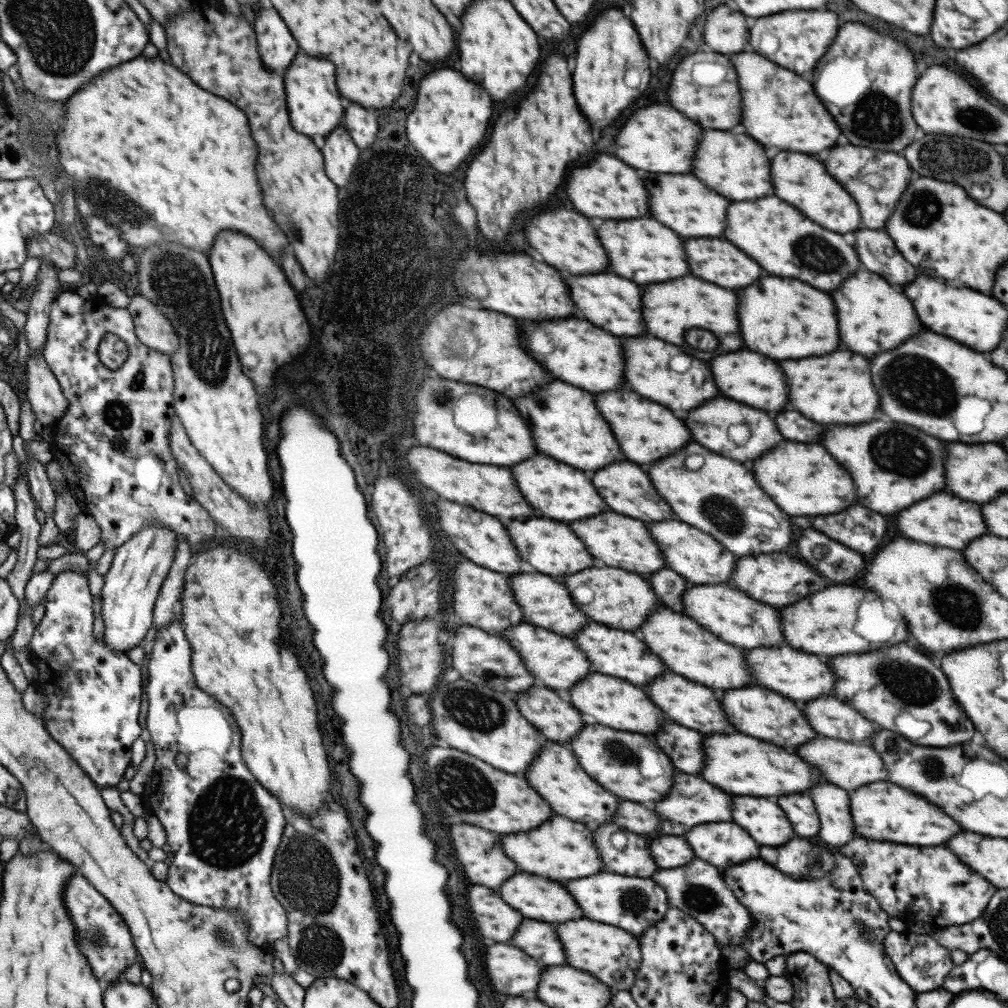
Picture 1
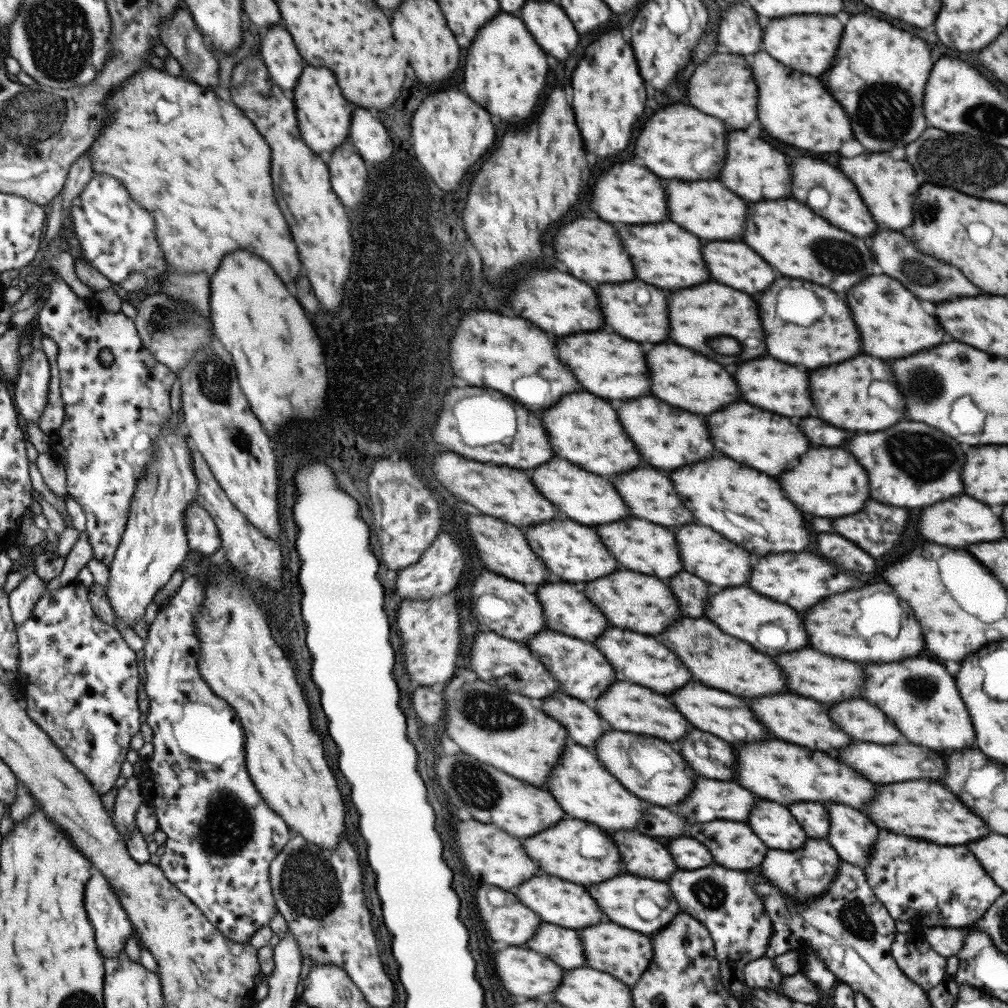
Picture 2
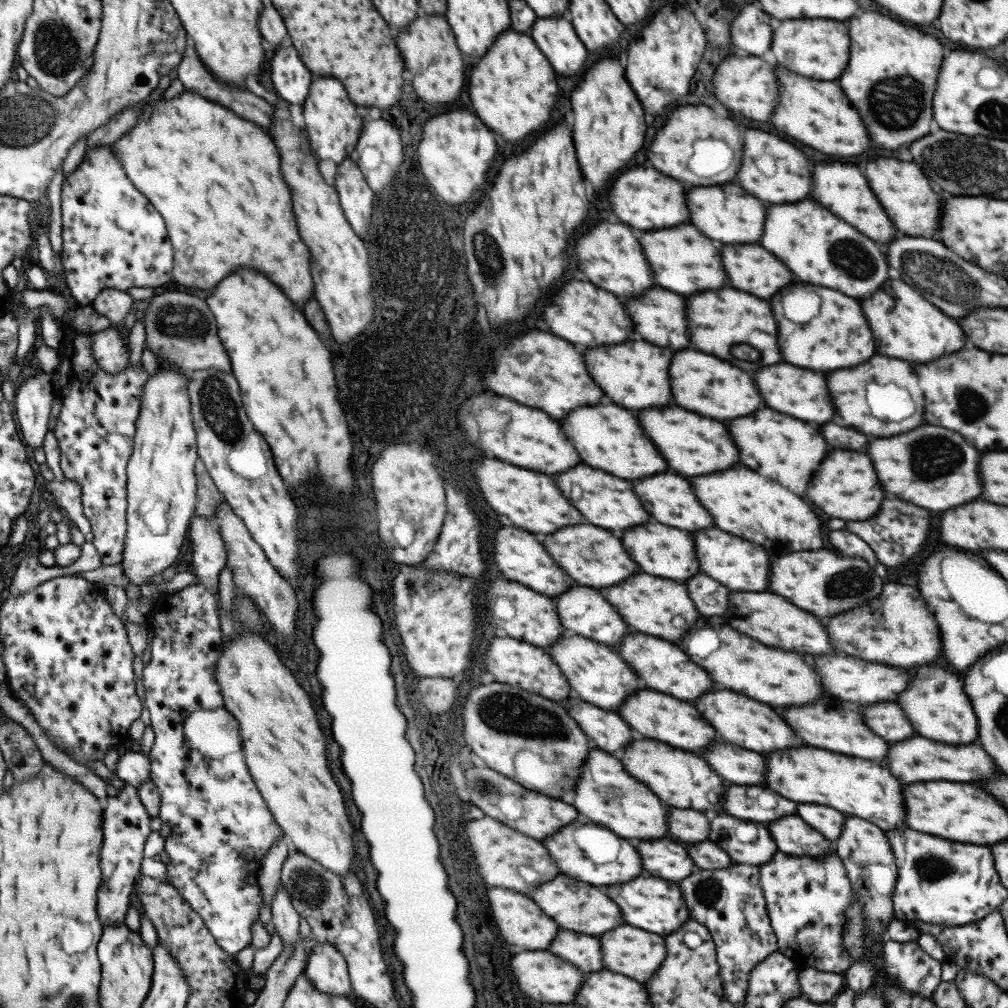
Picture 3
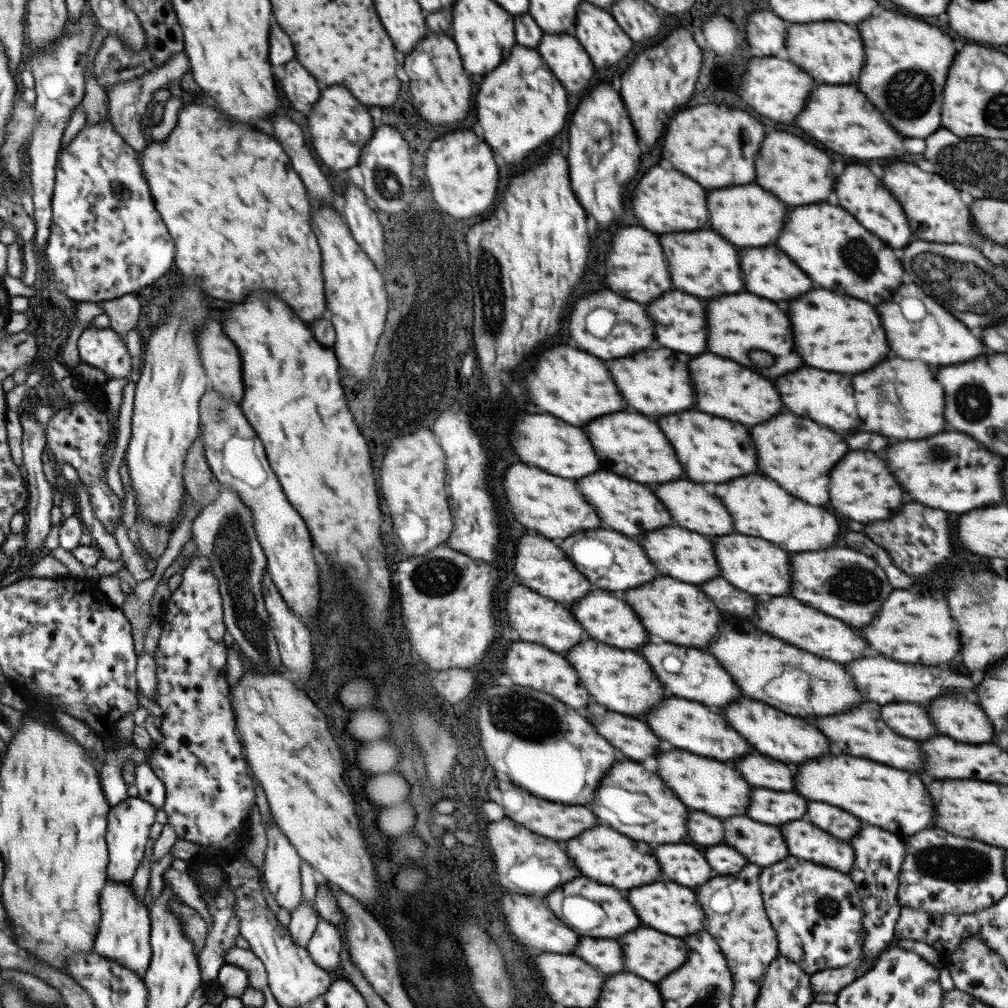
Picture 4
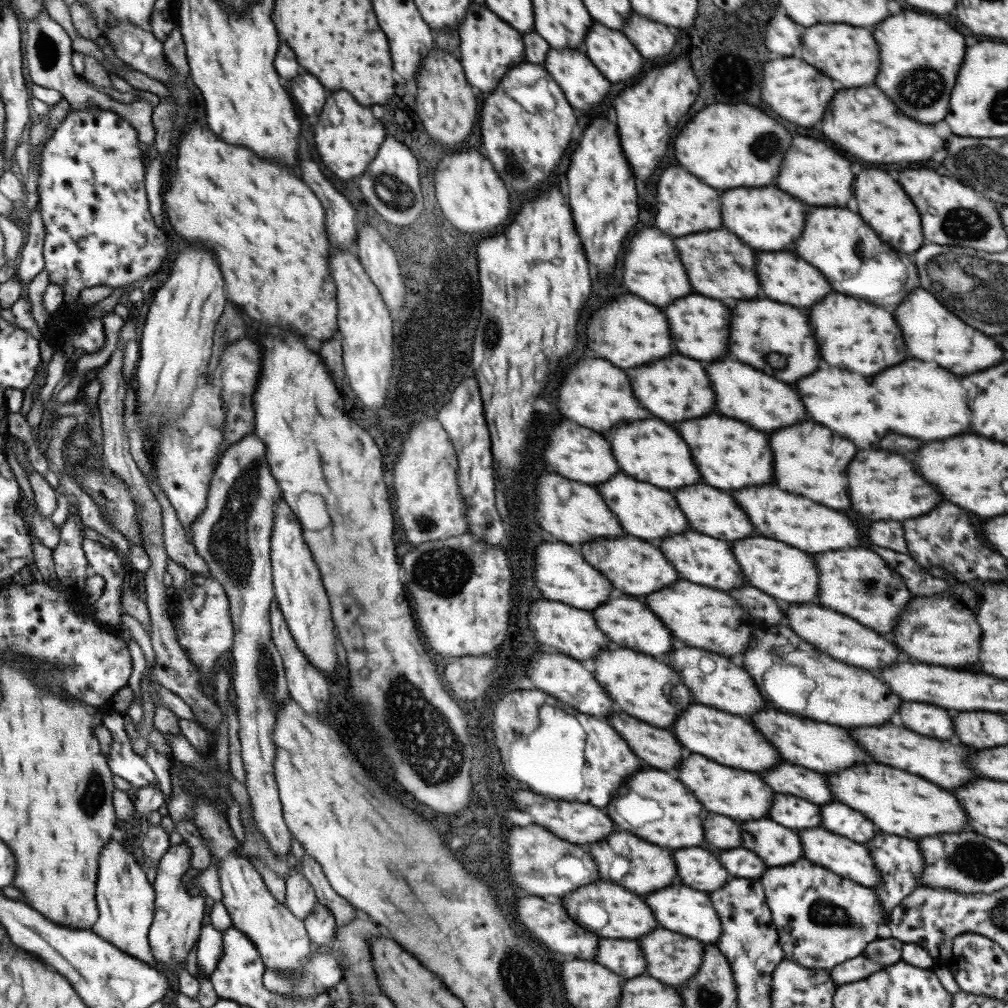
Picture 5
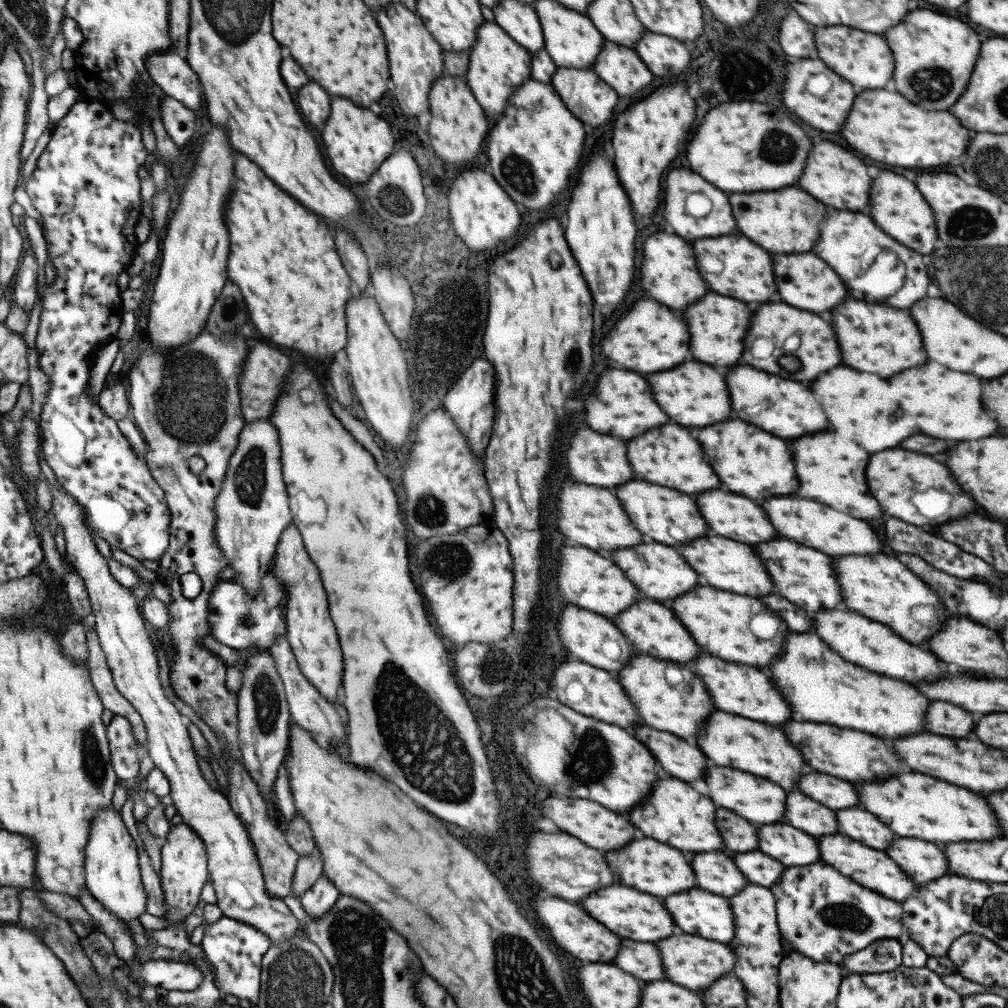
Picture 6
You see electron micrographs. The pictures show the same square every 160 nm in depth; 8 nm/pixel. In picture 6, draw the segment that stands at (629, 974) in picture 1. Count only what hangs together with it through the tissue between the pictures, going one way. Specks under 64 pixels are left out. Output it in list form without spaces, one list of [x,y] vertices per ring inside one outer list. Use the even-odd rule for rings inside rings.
[[[671,934],[663,940],[655,942],[659,954],[661,954],[661,966],[665,972],[665,978],[673,984],[685,986],[689,990],[701,990],[707,988],[715,978],[719,978],[723,973],[733,973],[733,953],[732,950],[719,944],[719,942],[709,942],[705,938],[695,938],[691,934]]]

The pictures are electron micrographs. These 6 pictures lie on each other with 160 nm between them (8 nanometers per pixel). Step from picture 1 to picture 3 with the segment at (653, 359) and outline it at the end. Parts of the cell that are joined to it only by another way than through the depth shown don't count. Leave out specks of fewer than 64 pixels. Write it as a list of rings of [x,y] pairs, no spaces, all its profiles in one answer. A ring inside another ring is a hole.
[[[693,350],[675,352],[669,364],[669,384],[671,384],[673,402],[677,406],[715,420],[747,416],[753,410],[763,408],[751,378],[743,370],[703,352],[693,352]]]

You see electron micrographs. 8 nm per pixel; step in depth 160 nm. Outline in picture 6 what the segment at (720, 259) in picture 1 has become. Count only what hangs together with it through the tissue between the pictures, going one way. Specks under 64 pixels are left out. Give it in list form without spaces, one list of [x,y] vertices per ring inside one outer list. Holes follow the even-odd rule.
[[[809,252],[773,256],[771,270],[773,270],[779,298],[781,298],[781,302],[785,302],[789,306],[809,310],[809,312],[823,312],[823,310],[831,310],[833,306],[843,302],[845,288],[843,288],[841,280],[835,276],[835,272],[831,272],[831,268],[823,260],[819,260],[817,256],[813,256]]]

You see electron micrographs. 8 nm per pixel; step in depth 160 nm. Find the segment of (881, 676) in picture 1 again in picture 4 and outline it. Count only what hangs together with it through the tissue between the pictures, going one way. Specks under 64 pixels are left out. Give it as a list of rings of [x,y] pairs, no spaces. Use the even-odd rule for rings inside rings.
[[[941,694],[929,704],[927,714],[937,734],[967,744],[991,742],[993,728],[985,713],[959,694]]]

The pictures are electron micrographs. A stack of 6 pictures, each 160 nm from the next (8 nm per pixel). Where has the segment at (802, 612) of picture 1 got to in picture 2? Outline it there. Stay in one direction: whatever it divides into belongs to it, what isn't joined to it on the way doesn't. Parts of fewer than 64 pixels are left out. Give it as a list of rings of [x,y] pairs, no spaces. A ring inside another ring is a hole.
[[[877,582],[875,584],[861,585],[855,590],[847,590],[847,592],[833,593],[827,596],[825,600],[821,600],[819,604],[811,606],[811,610],[803,612],[801,614],[801,624],[807,632],[807,638],[809,638],[809,646],[813,650],[819,650],[823,654],[829,654],[829,656],[835,656],[835,658],[843,658],[843,660],[849,660],[849,662],[893,662],[893,660],[899,660],[899,658],[907,658],[907,656],[915,656],[919,654],[919,650],[923,648],[923,636],[921,636],[921,630],[911,614],[911,608],[907,606],[908,602],[900,599],[898,604],[901,606],[901,630],[895,638],[889,638],[886,635],[873,635],[869,640],[863,638],[853,622],[861,616],[861,610],[859,610],[859,600],[863,596],[868,596],[873,593],[873,590],[881,591],[883,593],[891,593],[897,599],[897,593],[891,586],[884,582]],[[831,620],[835,620],[835,624],[843,624],[843,626],[835,626]],[[851,624],[851,626],[849,626]],[[881,638],[881,640],[879,640]]]

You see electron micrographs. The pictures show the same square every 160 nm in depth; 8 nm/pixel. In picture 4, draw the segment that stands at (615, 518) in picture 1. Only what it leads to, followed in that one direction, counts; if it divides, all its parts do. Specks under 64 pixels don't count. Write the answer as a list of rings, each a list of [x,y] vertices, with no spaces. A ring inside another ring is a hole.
[[[667,526],[667,528],[645,534],[641,548],[645,550],[645,556],[649,558],[649,562],[663,576],[677,578],[677,580],[689,582],[689,584],[701,584],[701,582],[707,582],[707,580],[719,576],[711,544],[701,534],[695,534],[695,532],[689,532],[689,530],[683,530],[683,528]]]

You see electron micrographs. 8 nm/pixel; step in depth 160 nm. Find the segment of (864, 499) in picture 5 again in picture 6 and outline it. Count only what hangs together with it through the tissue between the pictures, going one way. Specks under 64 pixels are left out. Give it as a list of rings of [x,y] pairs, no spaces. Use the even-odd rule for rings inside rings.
[[[891,448],[891,450],[881,450],[873,456],[869,456],[867,466],[865,466],[865,482],[869,488],[869,494],[879,502],[881,512],[895,516],[903,522],[921,526],[925,518],[921,518],[915,510],[915,506],[909,502],[915,492],[923,492],[926,488],[943,488],[945,492],[951,494],[951,504],[949,508],[949,519],[954,519],[963,515],[977,514],[977,507],[971,498],[963,496],[963,492],[957,488],[957,484],[953,482],[951,474],[947,478],[947,468],[939,462],[935,462],[929,456],[923,454],[915,454],[909,450],[899,450],[899,448]],[[939,482],[939,484],[937,484]]]

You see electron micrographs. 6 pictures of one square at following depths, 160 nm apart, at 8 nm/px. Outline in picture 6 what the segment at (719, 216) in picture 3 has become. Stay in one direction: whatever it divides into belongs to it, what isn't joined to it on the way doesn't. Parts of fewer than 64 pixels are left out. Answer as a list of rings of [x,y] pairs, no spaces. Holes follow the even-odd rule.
[[[783,188],[755,194],[729,194],[727,198],[731,204],[731,214],[735,218],[737,230],[763,250],[777,254],[807,252],[817,238],[819,222],[825,218],[827,210],[821,202],[811,200],[799,188]]]

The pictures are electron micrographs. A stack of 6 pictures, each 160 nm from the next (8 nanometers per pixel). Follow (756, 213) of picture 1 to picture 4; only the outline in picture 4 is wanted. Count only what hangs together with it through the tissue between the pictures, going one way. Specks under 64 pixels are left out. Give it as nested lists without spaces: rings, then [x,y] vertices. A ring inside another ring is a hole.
[[[813,204],[787,210],[775,244],[811,278],[811,282],[869,304],[879,304],[891,298],[904,275],[901,262],[891,247],[859,226],[855,218],[851,218],[851,214],[839,206]]]

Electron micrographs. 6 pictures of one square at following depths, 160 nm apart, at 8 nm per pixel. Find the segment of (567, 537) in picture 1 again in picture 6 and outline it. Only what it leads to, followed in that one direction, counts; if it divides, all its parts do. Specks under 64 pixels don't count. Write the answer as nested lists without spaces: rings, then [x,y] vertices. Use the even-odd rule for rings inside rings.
[[[639,544],[639,546],[631,546],[631,548],[621,548],[621,550],[613,550],[611,556],[615,566],[619,566],[619,570],[623,570],[623,574],[627,576],[629,582],[635,584],[635,588],[649,596],[649,598],[657,598],[657,600],[669,600],[675,598],[683,592],[687,592],[691,586],[697,584],[697,578],[693,574],[693,570],[683,562],[683,558],[671,548],[671,546],[663,546],[663,544]]]

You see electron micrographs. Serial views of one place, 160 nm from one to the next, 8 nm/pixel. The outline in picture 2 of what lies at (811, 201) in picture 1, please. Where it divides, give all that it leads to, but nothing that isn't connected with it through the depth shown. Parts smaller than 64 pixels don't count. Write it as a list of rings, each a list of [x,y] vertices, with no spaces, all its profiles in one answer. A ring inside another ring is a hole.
[[[791,158],[789,164],[791,164],[789,166],[789,172],[791,172],[791,196],[795,200],[805,202],[807,192],[811,188],[819,186],[819,188],[823,188],[827,192],[829,202],[825,204],[825,208],[821,208],[821,212],[815,212],[815,214],[819,214],[821,218],[825,218],[829,224],[836,226],[839,230],[844,230],[856,237],[870,237],[879,229],[877,224],[871,220],[871,216],[867,214],[867,208],[863,206],[855,186],[851,186],[851,182],[837,168],[831,168],[829,164],[817,162],[817,160],[811,160],[811,158]]]

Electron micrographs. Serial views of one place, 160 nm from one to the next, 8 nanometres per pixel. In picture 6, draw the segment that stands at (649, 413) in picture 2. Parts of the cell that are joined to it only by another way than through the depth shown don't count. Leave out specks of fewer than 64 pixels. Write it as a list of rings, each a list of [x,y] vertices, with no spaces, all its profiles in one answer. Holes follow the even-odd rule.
[[[741,420],[703,426],[697,430],[695,438],[701,444],[701,450],[707,456],[707,462],[711,464],[719,482],[725,484],[731,492],[751,498],[769,498],[775,494],[789,494],[797,488],[797,478],[791,470],[791,456],[781,438],[757,430],[755,426]]]

